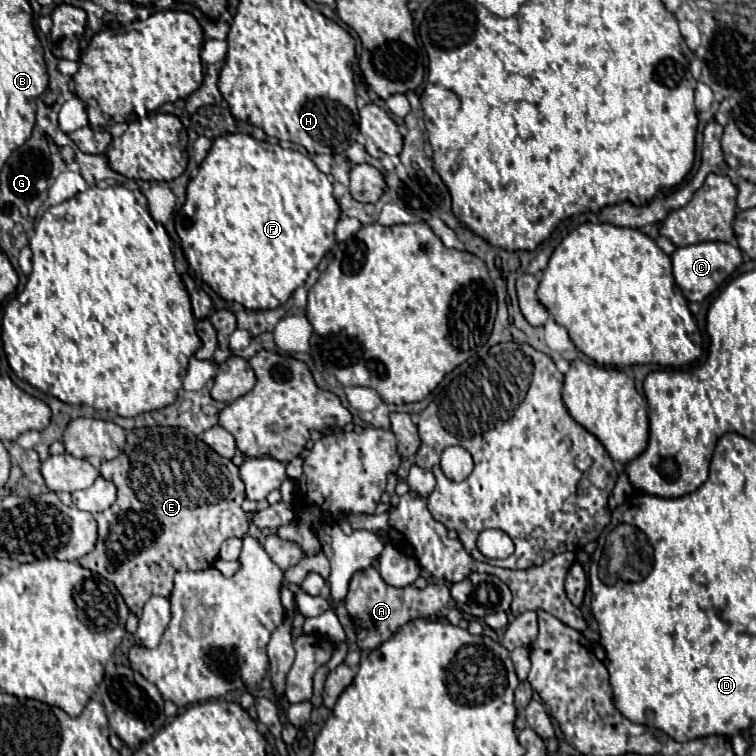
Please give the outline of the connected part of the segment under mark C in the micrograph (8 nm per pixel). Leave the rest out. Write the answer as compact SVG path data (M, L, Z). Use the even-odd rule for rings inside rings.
M709 241L709 243L695 243L687 247L679 247L671 255L673 263L673 277L679 285L681 293L687 301L703 301L707 295L711 295L719 285L725 283L725 279L741 265L741 251L733 243L721 243L721 241Z

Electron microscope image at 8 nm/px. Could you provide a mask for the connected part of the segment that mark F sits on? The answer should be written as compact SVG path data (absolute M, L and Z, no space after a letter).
M229 133L229 135L221 135L213 141L207 157L199 165L197 175L189 179L187 199L175 215L175 231L181 239L181 247L183 247L183 253L185 253L185 259L189 263L189 267L219 297L223 297L225 301L237 301L247 309L275 309L275 307L283 305L291 297L291 293L307 281L309 273L321 263L321 259L333 247L333 243L335 243L335 223L337 223L339 215L341 215L341 209L339 209L339 205L333 197L333 185L331 185L329 177L325 173L321 173L317 169L317 165L307 155L303 155L301 151L295 151L295 149L283 149L281 145L269 145L267 141L257 141L251 135Z

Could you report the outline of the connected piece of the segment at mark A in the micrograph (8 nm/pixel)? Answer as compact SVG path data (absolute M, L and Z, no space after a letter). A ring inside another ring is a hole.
M367 567L363 571L357 571L351 579L349 593L345 599L345 609L353 621L353 627L357 629L357 645L361 651L373 651L383 641L387 641L401 625L415 617L437 617L445 619L445 615L455 607L451 591L447 585L435 585L429 583L425 589L417 589L415 585L409 587L391 587L387 585L379 571L375 567ZM369 631L369 633L367 633ZM369 635L369 637L365 637Z

